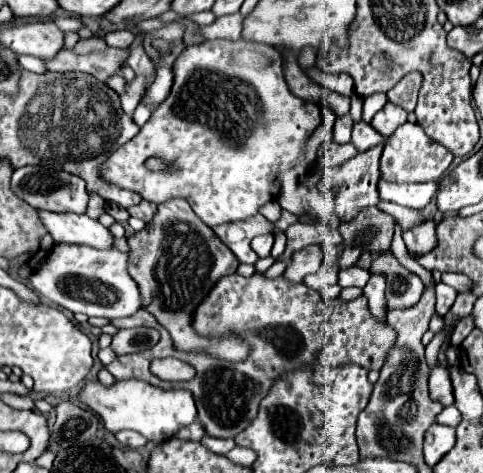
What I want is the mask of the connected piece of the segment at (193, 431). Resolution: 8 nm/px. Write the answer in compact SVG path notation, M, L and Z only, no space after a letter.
M193 422L187 428L183 428L181 432L177 432L175 436L183 438L183 440L201 440L205 436L205 430L203 430L203 426L199 422Z

